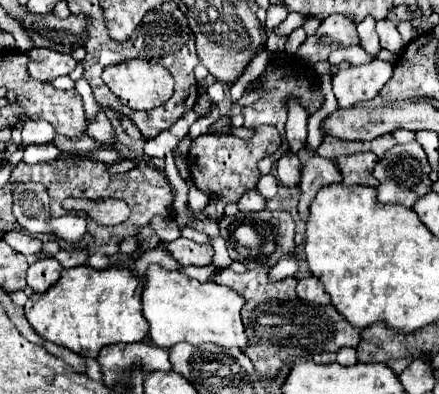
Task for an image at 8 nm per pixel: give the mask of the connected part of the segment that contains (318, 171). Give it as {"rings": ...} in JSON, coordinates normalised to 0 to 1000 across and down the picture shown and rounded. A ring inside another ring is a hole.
{"rings":[[[697,376],[679,381],[679,401],[683,401],[688,421],[692,421],[688,462],[683,462],[683,487],[688,492],[683,492],[683,513],[679,513],[679,543],[683,543],[683,558],[697,563],[706,513],[715,508],[724,482],[747,472],[747,467],[774,462],[779,442],[770,437],[770,426],[761,426],[756,406],[729,401],[724,391],[706,391]]]}

